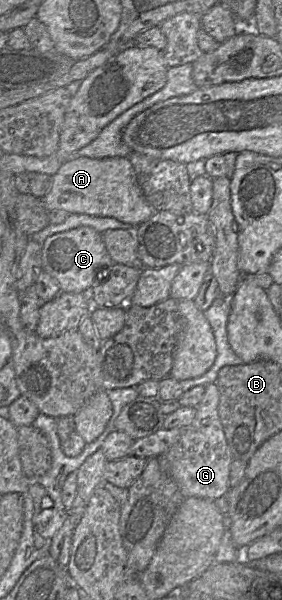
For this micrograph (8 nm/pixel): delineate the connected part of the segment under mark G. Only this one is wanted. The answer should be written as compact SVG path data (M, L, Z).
M216 383L205 386L201 402L196 406L193 422L181 430L181 437L158 456L161 469L178 485L184 498L198 497L215 501L229 489L230 465L233 458L218 414L219 390Z

